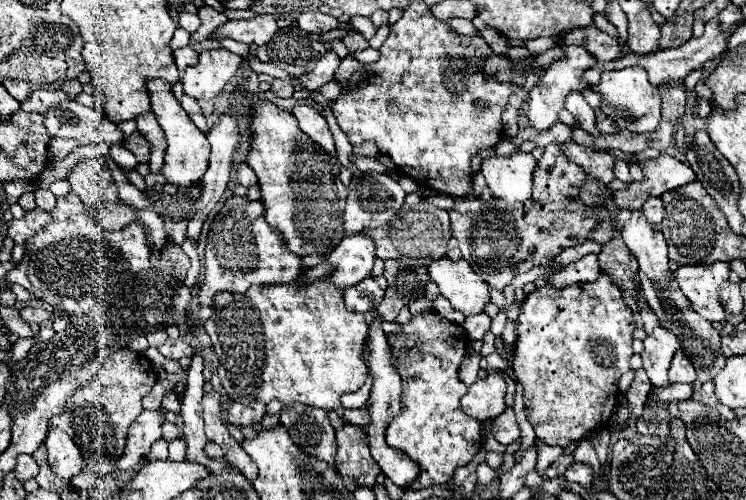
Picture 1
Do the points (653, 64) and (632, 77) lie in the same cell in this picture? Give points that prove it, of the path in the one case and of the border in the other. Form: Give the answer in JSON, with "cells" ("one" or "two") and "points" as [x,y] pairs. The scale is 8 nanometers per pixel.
{"cells":"two","points":[[592,87],[595,87],[600,82],[600,75],[604,71],[635,66],[644,68],[649,82],[653,86],[658,87]]}

